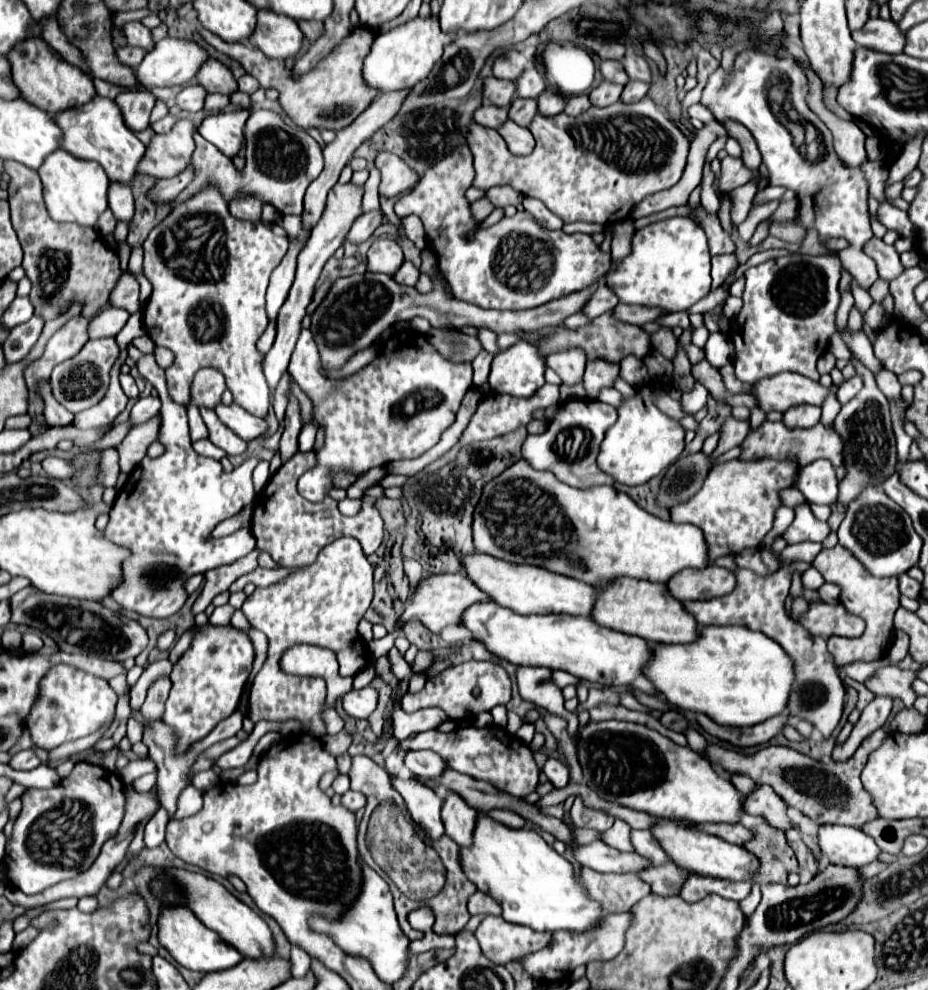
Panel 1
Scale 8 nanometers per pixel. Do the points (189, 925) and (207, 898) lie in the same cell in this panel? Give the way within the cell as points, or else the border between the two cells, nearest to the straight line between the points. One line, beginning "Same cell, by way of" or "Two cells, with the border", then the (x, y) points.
Two cells, with the border (183, 905), (192, 911), (205, 926), (216, 931), (228, 945), (235, 947), (243, 955), (243, 958)

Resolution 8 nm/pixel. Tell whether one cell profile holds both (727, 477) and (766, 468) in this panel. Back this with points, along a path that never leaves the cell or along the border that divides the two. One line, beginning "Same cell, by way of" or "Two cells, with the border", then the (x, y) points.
Same cell, by way of (744, 466)

